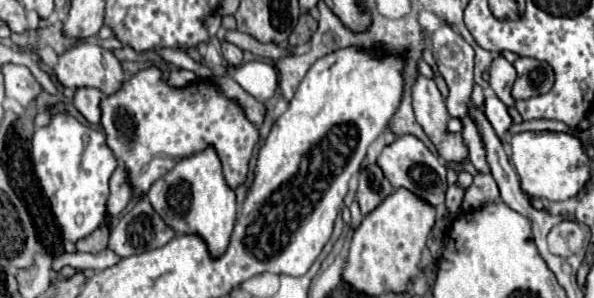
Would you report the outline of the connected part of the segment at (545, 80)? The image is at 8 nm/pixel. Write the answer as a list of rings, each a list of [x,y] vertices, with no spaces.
[[[520,57],[514,63],[514,67],[518,71],[518,79],[514,81],[512,87],[514,99],[530,99],[534,95],[546,93],[552,87],[554,73],[548,63],[530,57]]]

